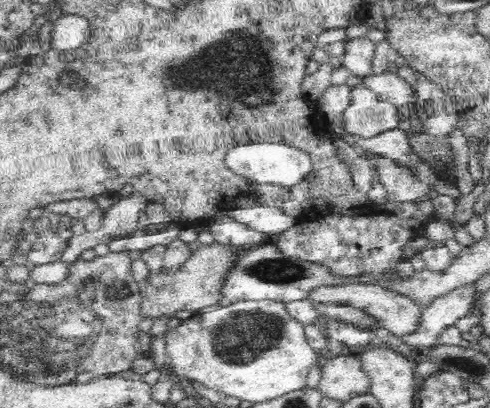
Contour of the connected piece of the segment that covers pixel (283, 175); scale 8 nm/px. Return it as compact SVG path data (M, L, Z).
M253 143L230 148L226 154L226 163L234 176L283 188L302 184L312 171L312 160L306 152L281 143Z

